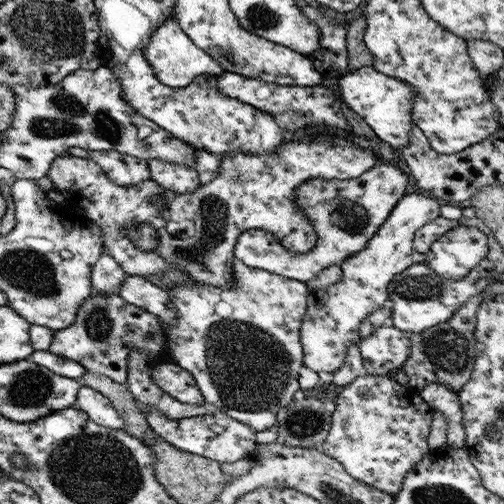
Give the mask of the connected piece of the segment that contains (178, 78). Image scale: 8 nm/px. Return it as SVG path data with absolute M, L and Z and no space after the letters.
M172 18L168 19L168 22L165 22L163 26L158 28L157 32L150 36L150 42L144 48L144 57L154 67L156 77L159 77L163 84L172 88L185 88L192 83L196 76L202 74L220 76L224 72L224 67L220 65L220 61L198 48L196 43L192 43L192 39L180 27L177 19Z

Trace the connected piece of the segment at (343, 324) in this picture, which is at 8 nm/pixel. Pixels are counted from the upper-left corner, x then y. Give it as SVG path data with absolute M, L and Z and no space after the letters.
M417 192L406 193L396 204L395 210L390 212L388 219L384 224L380 225L374 238L370 240L367 247L363 251L347 257L341 264L342 278L332 286L328 285L324 288L319 288L311 292L310 299L307 301L307 312L304 316L303 326L300 328L300 336L305 346L304 363L308 368L315 370L325 378L329 378L330 374L339 370L345 362L347 362L347 346L354 341L360 344L359 330L360 323L368 318L368 315L378 310L382 305L389 304L389 284L396 274L404 272L406 268L412 264L422 264L428 262L426 255L416 252L413 248L414 235L416 231L425 224L432 222L441 216L441 202L430 197L418 194Z

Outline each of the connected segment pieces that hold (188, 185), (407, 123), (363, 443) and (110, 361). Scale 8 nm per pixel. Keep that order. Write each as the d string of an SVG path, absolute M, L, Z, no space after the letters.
M150 159L150 179L164 189L174 193L192 193L201 185L199 173L188 165L168 163L160 159Z
M373 65L363 66L344 77L334 78L332 85L350 108L368 123L378 139L400 150L409 144L412 130L409 111L413 100L411 87L397 78L382 75L382 72L377 72Z
M394 373L388 375L361 374L350 384L344 386L336 398L336 409L331 412L332 424L326 440L319 449L340 461L356 480L395 495L400 492L408 471L422 460L429 451L427 441L431 431L434 410L421 397L420 390L400 384Z
M92 291L92 295L84 302L80 303L78 318L68 328L55 331L53 340L49 346L49 352L53 354L70 358L78 361L88 372L96 373L111 377L118 383L126 383L128 380L128 361L132 356L132 350L142 350L152 353L154 357L158 357L166 350L166 336L161 330L162 321L159 316L154 315L150 311L128 304L120 295L104 295L100 291Z

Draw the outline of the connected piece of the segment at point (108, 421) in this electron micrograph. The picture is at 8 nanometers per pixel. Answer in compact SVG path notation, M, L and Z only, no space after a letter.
M84 384L80 386L78 402L75 405L83 409L96 424L104 425L106 428L126 430L126 424L120 413L112 406L110 399L100 393L98 389Z

